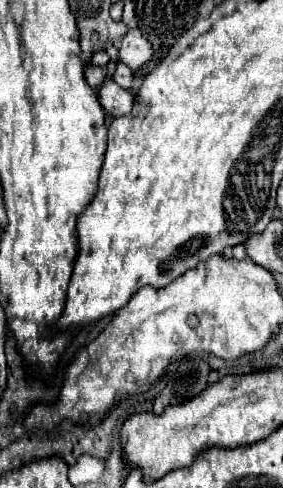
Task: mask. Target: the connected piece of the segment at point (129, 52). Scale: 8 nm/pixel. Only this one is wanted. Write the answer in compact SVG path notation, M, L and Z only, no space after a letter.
M131 28L121 40L121 48L119 48L121 62L127 64L131 70L137 70L145 62L149 62L151 56L153 56L153 48L149 40L145 40L139 28Z

